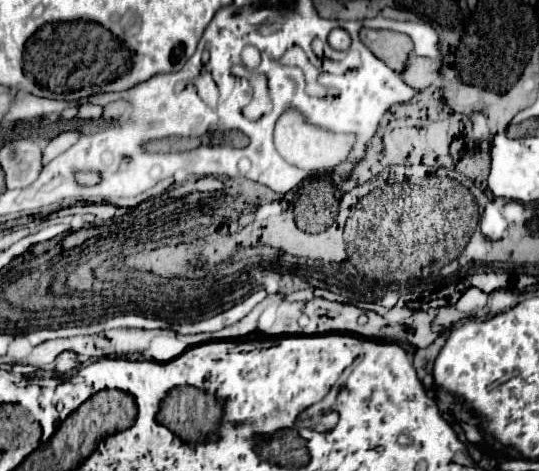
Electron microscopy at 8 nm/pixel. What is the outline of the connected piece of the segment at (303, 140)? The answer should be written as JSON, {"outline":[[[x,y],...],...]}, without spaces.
{"outline":[[[287,111],[279,117],[275,125],[275,147],[281,153],[281,157],[305,171],[331,171],[335,165],[345,161],[345,155],[353,147],[351,135],[335,135],[325,133],[313,125],[309,125],[297,111]]]}

